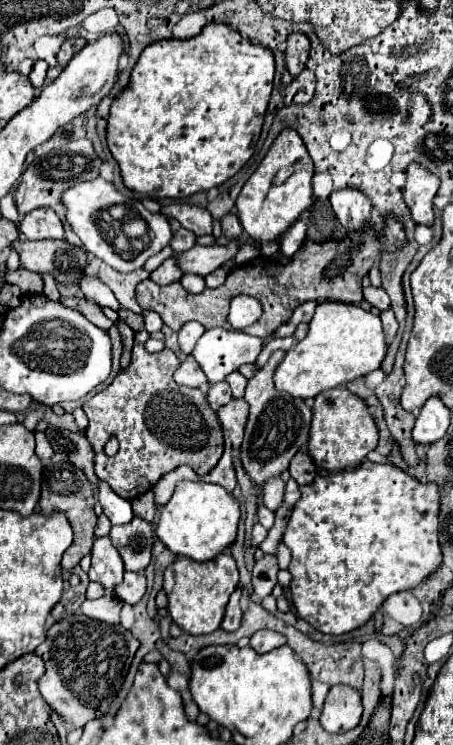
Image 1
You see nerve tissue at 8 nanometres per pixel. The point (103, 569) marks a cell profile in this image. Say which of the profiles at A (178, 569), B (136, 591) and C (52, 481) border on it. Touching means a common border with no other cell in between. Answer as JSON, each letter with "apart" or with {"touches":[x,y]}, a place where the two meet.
{"A":"apart","B":{"touches":[120,582]},"C":{"touches":[92,545]}}

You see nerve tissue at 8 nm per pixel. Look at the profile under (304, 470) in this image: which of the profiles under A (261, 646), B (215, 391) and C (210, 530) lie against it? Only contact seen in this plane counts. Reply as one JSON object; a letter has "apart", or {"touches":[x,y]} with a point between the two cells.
{"A":"apart","B":"apart","C":"apart"}

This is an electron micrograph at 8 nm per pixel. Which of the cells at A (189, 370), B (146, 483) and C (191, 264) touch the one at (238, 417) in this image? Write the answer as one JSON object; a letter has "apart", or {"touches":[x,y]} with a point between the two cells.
{"A":"apart","B":{"touches":[219,422]},"C":"apart"}

